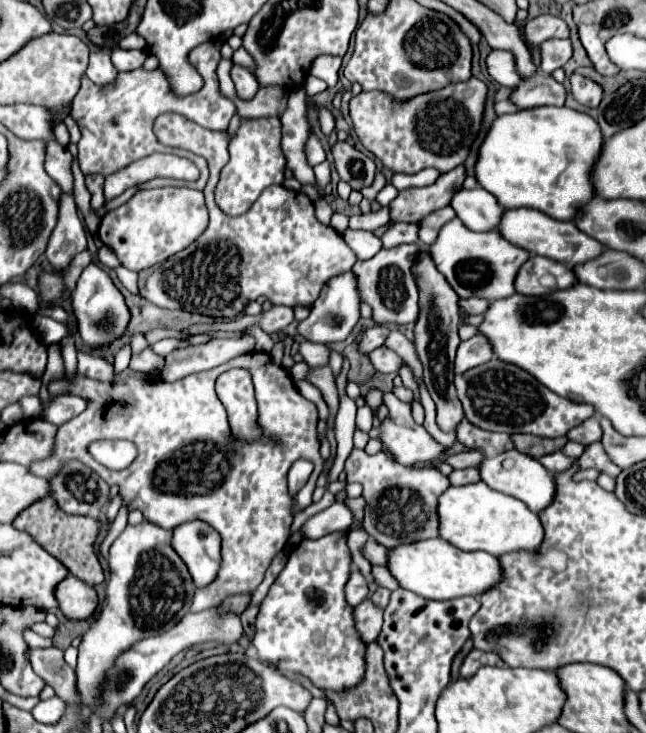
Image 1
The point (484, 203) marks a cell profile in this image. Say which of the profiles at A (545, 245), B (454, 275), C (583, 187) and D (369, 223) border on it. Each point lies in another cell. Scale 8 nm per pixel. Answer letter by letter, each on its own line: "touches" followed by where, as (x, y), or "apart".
A: touches (499, 219)
B: touches (473, 229)
C: touches (492, 195)
D: apart

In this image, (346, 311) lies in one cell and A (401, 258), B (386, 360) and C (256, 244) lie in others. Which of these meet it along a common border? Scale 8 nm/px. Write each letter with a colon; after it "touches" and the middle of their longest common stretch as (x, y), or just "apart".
A: touches (356, 286)
B: apart
C: touches (326, 284)

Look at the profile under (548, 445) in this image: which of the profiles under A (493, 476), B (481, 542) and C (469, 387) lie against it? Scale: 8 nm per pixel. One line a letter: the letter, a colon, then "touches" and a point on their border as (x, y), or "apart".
A: touches (526, 454)
B: apart
C: touches (538, 436)

